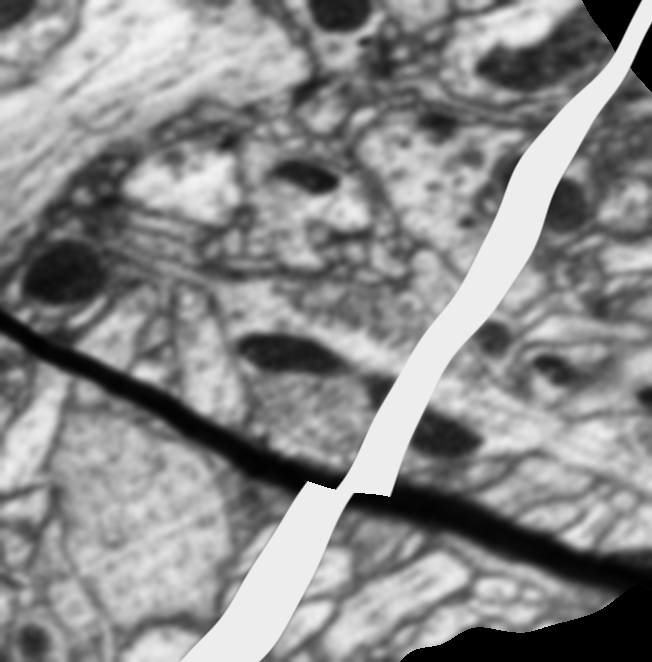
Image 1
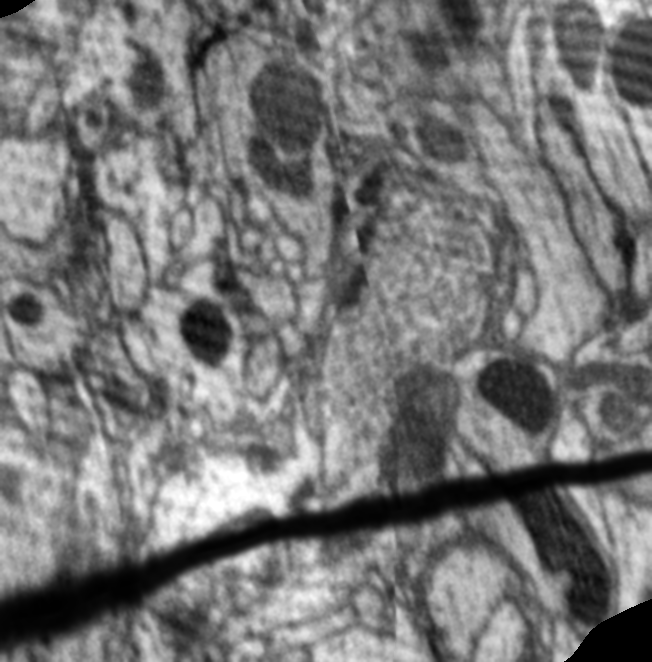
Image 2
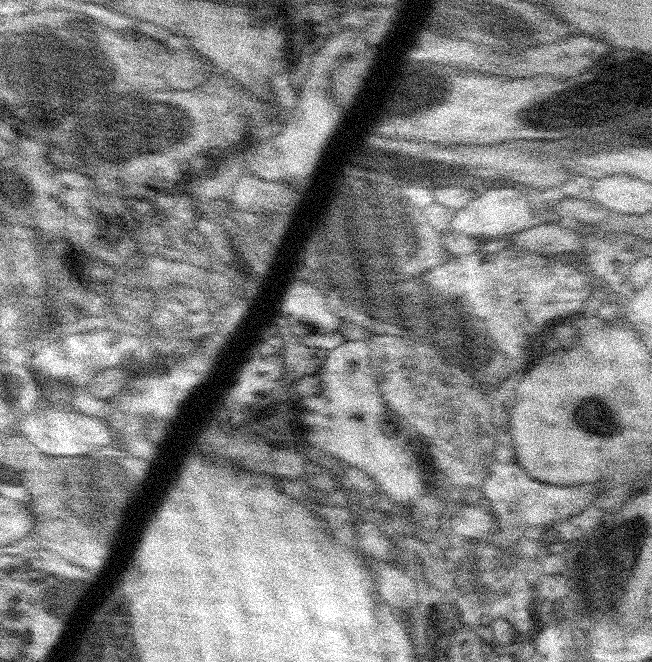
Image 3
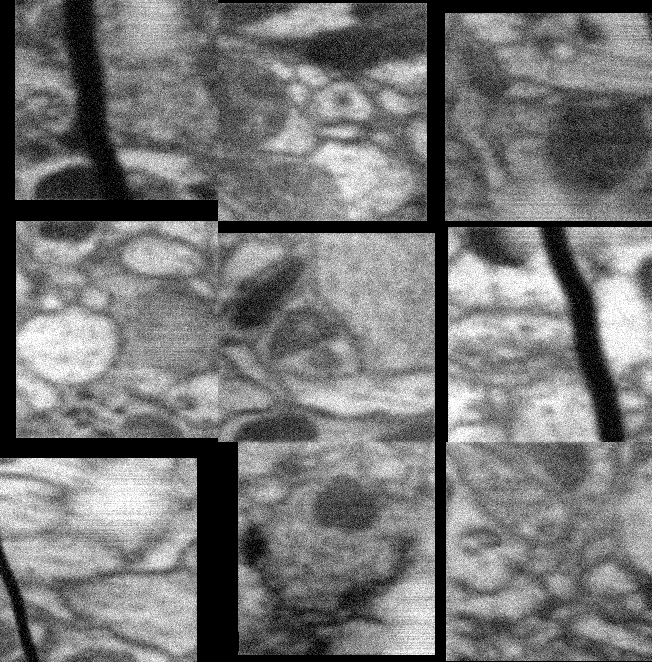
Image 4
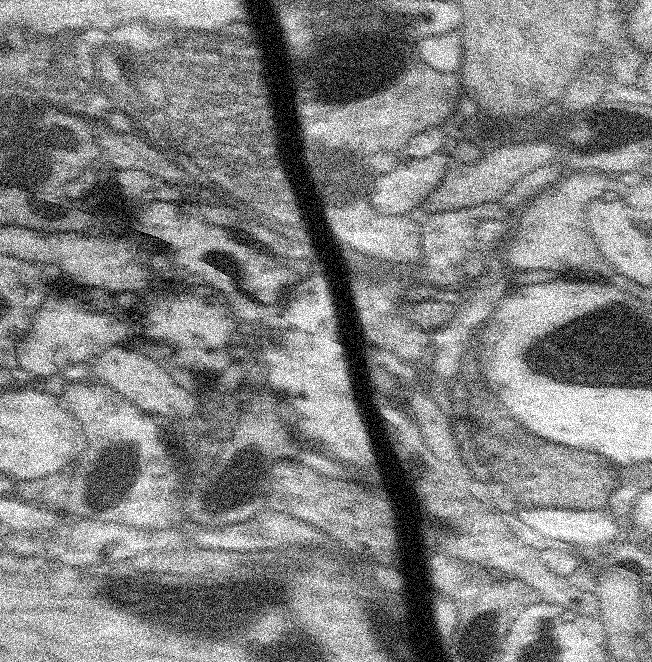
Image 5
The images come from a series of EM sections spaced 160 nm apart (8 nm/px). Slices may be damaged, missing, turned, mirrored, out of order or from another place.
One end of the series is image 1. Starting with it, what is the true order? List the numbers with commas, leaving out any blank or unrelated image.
1, 5, 2, 4, 3

